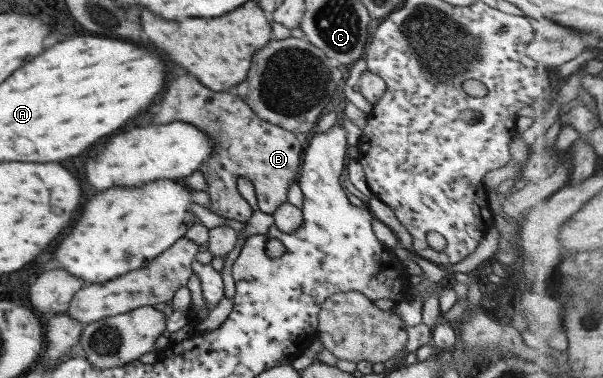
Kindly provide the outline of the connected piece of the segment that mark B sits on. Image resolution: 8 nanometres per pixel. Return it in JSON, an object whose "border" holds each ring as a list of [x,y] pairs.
{"border":[[[172,76],[168,80],[164,96],[158,102],[158,112],[152,116],[152,124],[168,124],[176,120],[196,126],[214,142],[212,155],[198,167],[207,178],[206,192],[210,203],[206,208],[210,212],[243,223],[250,219],[254,210],[240,195],[236,187],[238,178],[252,182],[258,210],[264,214],[273,215],[287,202],[288,187],[298,180],[305,149],[294,133],[261,119],[234,92],[210,92],[190,76]]]}

